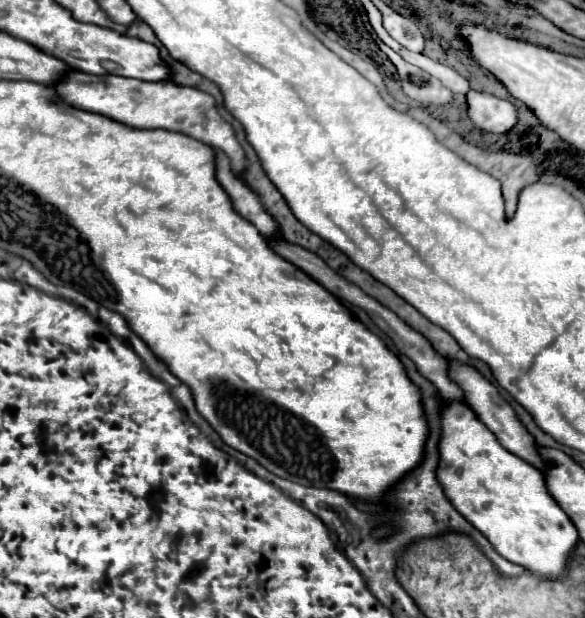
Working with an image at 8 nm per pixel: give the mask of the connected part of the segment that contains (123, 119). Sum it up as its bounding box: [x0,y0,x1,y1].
[54,71,246,177]

